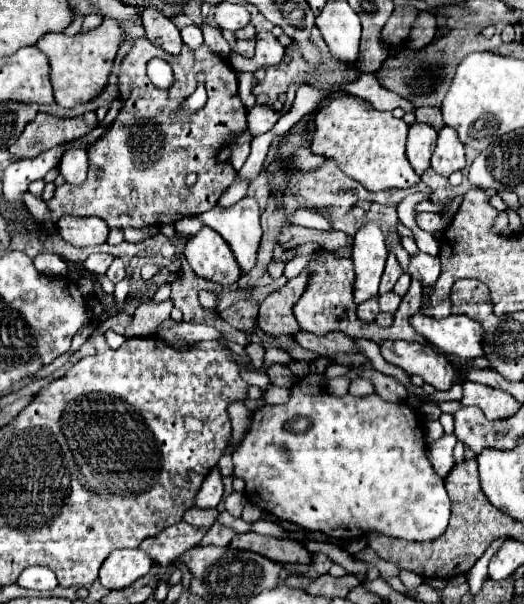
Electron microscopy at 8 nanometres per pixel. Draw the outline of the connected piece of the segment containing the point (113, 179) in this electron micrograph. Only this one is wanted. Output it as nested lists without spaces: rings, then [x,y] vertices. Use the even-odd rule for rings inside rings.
[[[135,38],[121,62],[119,94],[123,104],[121,120],[115,118],[105,134],[89,146],[87,180],[79,186],[57,186],[53,200],[47,202],[53,222],[63,214],[73,214],[99,216],[109,228],[143,228],[175,224],[183,216],[211,210],[235,178],[231,162],[221,162],[217,156],[247,130],[247,108],[237,94],[237,72],[229,60],[211,52],[205,42],[195,50],[183,44],[181,54],[173,56],[147,38]],[[151,58],[163,58],[173,66],[175,80],[169,90],[155,88],[147,78],[145,66]],[[199,74],[205,74],[207,104],[193,116],[179,116],[179,104],[193,94]],[[97,168],[103,168],[103,178],[97,178]],[[189,172],[199,176],[191,188],[185,186]]]

